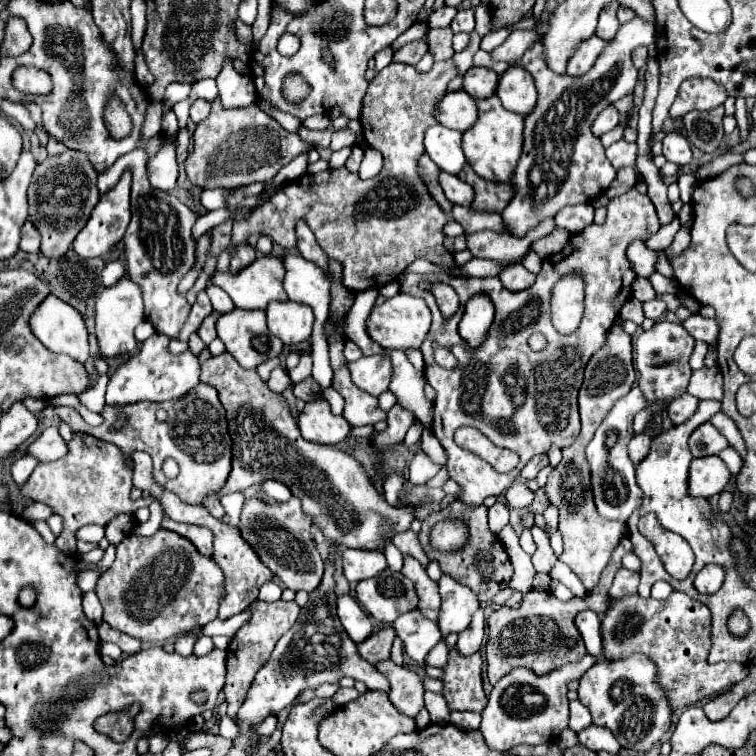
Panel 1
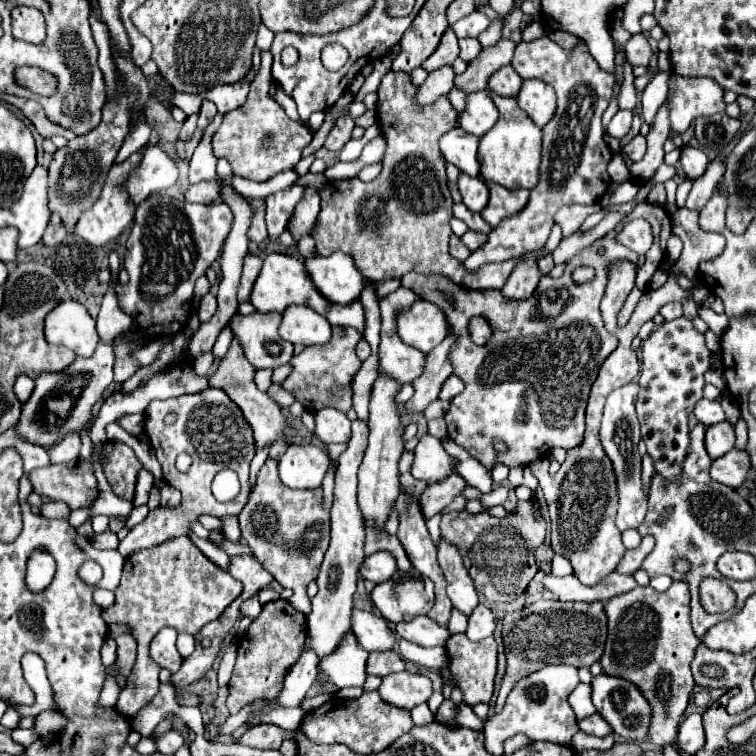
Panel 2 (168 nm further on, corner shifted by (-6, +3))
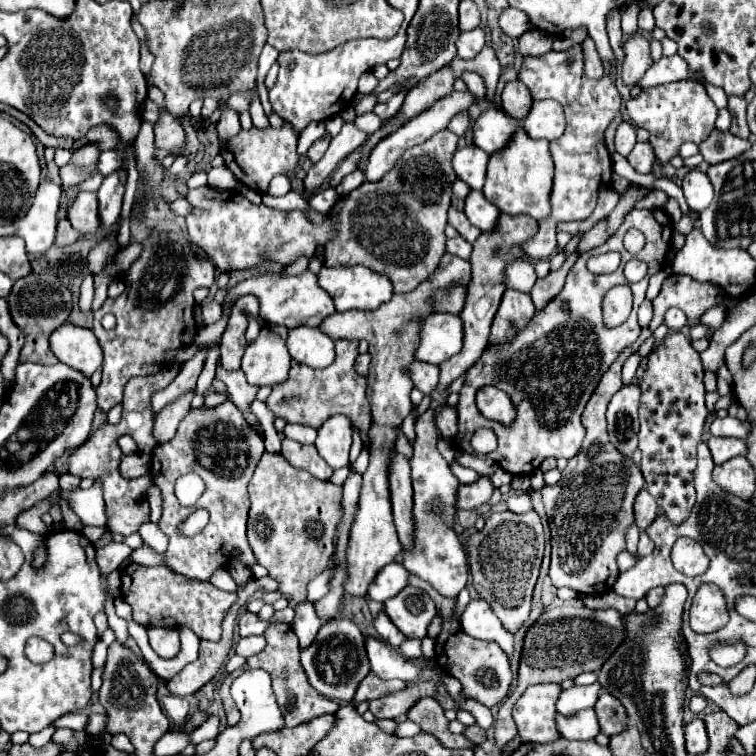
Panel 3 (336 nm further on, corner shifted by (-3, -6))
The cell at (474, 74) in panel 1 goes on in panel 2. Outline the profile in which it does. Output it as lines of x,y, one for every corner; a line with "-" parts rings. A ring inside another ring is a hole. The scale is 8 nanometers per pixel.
504,66
498,72
494,72
490,76
488,88
500,96
510,96
516,98
516,92
520,92
520,84
524,80
518,76
518,72
514,72
512,66

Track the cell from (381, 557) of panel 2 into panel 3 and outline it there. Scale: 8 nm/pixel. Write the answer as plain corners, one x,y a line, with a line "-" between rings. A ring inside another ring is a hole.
399,563
385,565
369,583
369,597
383,603
385,599
397,595
407,585
407,577
409,577
409,571
403,565

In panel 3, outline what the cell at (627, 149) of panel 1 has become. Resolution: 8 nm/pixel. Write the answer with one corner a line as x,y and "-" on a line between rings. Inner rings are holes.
637,143
633,147
633,151
629,153
627,161
631,163
631,167
637,173
651,173
651,165
655,161
655,153
653,153
651,143

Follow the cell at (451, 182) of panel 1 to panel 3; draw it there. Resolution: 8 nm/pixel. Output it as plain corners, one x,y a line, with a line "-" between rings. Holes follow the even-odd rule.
475,189
469,191
465,199
465,215
475,227
483,231
493,231
499,213
501,211
493,203
489,203
481,191
475,191

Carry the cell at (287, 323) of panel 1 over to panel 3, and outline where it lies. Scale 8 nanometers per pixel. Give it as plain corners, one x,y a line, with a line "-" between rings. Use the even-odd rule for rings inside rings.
295,327
287,335
287,349
291,357
313,369
323,369
333,363
333,339
321,329
313,327

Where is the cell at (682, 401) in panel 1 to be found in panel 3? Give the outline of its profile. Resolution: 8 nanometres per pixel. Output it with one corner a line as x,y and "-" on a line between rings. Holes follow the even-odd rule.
715,417
709,431
711,435
719,435
719,437
737,437
737,439
745,439
749,435
749,429
751,429
751,423
745,421
741,423
739,419
735,417
725,417
725,419
719,419

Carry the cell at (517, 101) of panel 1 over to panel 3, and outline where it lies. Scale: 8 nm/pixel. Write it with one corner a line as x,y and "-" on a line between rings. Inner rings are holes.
553,99
533,101
527,117
523,119
523,127
533,139
553,141
561,137
561,133
565,131
565,115
561,105
557,105
557,101

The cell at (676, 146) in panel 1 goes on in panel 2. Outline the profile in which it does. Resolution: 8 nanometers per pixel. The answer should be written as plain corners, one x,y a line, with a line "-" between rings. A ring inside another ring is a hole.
684,146
682,148
682,156
680,156
680,164
682,164
684,172
686,172
686,178
694,182
694,180
704,176
704,172
706,172
706,168
710,164
710,158
698,148

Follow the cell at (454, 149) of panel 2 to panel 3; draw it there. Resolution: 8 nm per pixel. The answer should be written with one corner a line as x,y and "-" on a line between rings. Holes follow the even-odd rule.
465,145
459,147
453,153
453,171
461,181
465,181
471,189
481,189
485,181
485,167
487,167
489,155
479,149
477,145

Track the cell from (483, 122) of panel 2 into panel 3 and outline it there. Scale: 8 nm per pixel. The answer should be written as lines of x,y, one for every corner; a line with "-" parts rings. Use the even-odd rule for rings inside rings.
487,109
473,123
473,141
477,147
487,151
489,155
505,147
509,137
513,135
517,121
511,119
505,111

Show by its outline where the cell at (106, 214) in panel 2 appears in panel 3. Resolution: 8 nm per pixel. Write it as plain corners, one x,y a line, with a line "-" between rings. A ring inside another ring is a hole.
79,193
67,213
73,229
81,235
91,235
99,231
99,205
95,193

